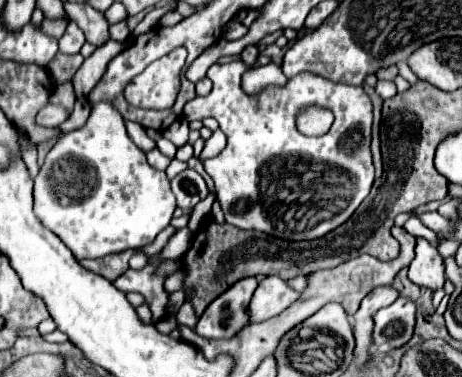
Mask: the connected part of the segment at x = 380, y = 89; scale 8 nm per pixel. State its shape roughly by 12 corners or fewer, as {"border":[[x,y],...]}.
{"border":[[378,80],[375,91],[383,99],[397,94],[391,81]]}

